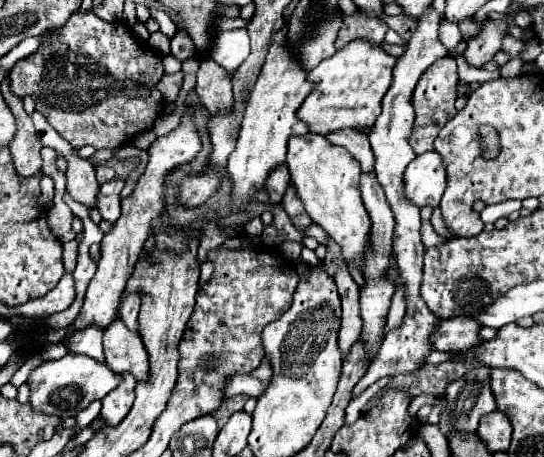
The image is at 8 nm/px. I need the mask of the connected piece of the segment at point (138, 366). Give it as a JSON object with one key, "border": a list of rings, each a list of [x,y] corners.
{"border":[[[121,319],[103,331],[103,351],[115,373],[131,373],[137,381],[147,379],[149,361],[141,337],[137,331],[129,331]]]}

